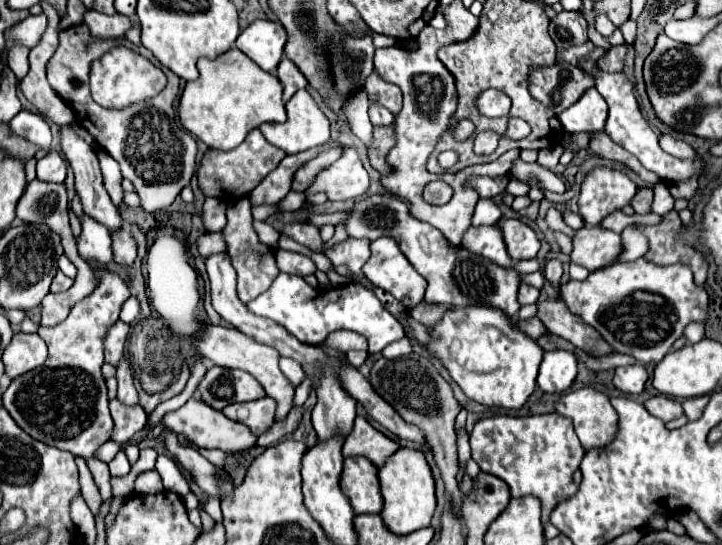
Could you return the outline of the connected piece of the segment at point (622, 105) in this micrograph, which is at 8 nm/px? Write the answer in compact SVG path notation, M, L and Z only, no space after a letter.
M586 58L580 60L580 68L586 70L586 72L592 72L592 74L596 76L596 88L598 88L598 92L604 96L604 100L608 102L610 112L608 112L608 120L606 120L606 126L604 126L606 134L612 136L612 140L614 140L616 144L620 144L622 148L626 148L628 152L632 152L632 154L644 164L644 168L656 172L664 182L686 180L686 178L690 178L690 176L696 174L696 172L698 172L698 174L704 172L704 162L702 162L700 156L698 156L696 160L678 160L678 158L666 154L666 152L660 148L654 130L648 126L646 118L640 114L638 102L636 102L636 98L634 98L632 82L630 82L624 74L620 74L620 72L616 72L616 74L600 72L598 66L596 66L592 60L586 60Z

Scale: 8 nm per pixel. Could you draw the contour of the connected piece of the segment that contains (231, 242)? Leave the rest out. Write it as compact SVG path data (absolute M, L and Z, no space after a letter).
M248 198L234 200L228 206L228 224L222 232L228 242L228 256L232 260L236 274L238 274L238 296L244 304L248 304L250 300L254 300L256 296L266 292L266 288L272 284L272 280L280 274L280 270L276 268L274 250L270 246L262 244L256 230L252 228L252 210L250 210Z

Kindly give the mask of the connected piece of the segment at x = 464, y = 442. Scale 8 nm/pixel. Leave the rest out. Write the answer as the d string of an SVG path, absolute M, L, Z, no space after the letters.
M458 434L458 456L460 456L460 466L462 466L462 468L466 468L466 462L470 460L468 434Z

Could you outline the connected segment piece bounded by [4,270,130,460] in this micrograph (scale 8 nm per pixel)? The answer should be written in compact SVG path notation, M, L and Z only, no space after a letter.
M96 270L96 276L100 280L96 290L78 302L66 320L56 326L40 326L38 334L50 350L46 364L14 378L4 392L4 408L24 432L84 460L94 458L98 448L112 436L114 420L108 410L106 382L100 372L104 364L104 336L116 324L122 304L130 298L128 286L114 272Z

